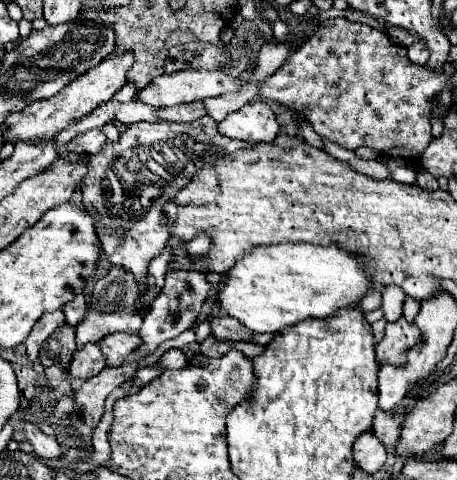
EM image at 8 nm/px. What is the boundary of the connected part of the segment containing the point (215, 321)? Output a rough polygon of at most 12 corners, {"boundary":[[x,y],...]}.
{"boundary":[[209,316],[219,340],[267,346],[275,334],[253,334],[235,318]]}

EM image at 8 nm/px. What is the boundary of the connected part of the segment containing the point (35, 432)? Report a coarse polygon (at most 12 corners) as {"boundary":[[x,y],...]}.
{"boundary":[[25,424],[25,438],[43,460],[59,460],[63,446],[33,424]]}

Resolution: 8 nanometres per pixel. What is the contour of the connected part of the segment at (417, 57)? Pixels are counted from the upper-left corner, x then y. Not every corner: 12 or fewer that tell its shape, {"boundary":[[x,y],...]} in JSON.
{"boundary":[[421,40],[407,48],[413,64],[425,66],[429,50]]}

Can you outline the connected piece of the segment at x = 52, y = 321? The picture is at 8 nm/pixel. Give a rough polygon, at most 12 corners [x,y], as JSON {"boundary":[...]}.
{"boundary":[[61,310],[45,312],[25,340],[27,356],[37,360],[41,344],[65,324]]}

